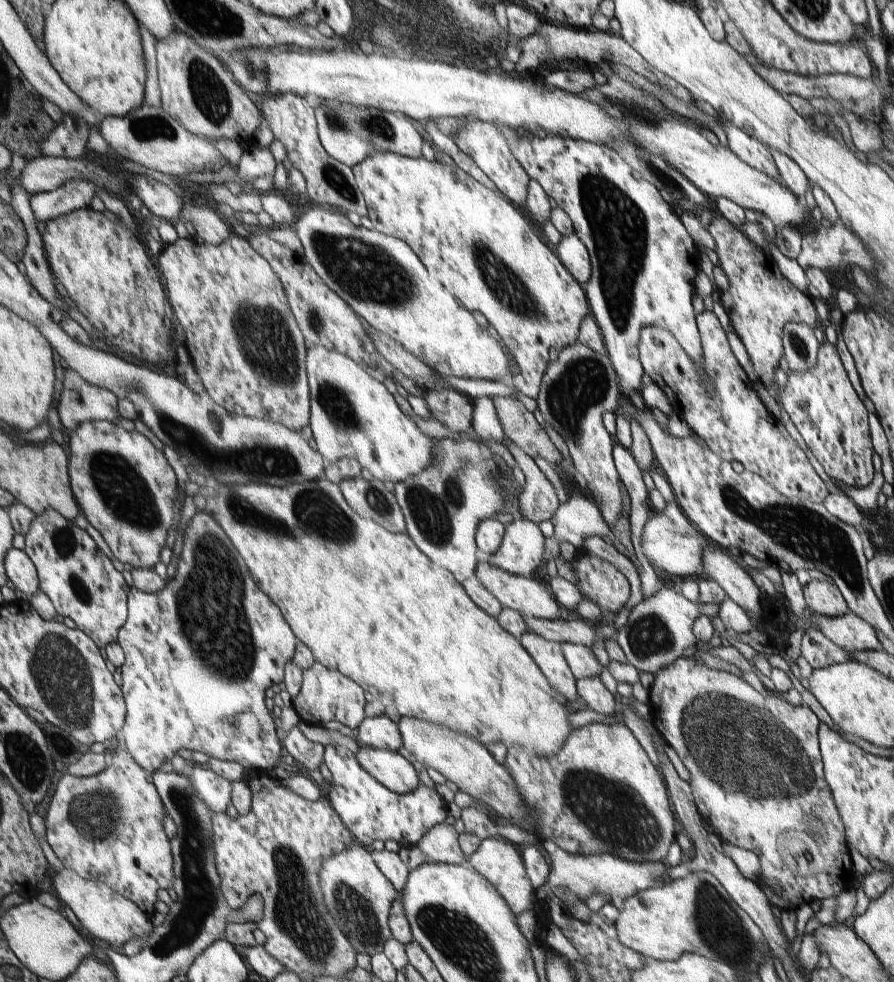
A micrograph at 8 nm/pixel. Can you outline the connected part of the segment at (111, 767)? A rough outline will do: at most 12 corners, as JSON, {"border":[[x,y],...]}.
{"border":[[117,744],[63,774],[45,838],[149,918],[171,886],[159,792]]}

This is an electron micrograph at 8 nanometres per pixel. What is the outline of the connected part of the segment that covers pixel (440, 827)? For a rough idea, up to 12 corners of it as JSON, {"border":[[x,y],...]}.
{"border":[[453,822],[433,826],[419,850],[431,864],[463,858]]}

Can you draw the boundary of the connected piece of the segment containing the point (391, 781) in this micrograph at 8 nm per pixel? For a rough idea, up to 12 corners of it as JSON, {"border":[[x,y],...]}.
{"border":[[363,746],[355,758],[393,794],[421,784],[393,750]]}

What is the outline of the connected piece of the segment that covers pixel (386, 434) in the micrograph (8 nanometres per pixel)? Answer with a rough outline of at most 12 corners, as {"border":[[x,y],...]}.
{"border":[[307,344],[309,428],[325,464],[393,484],[437,440],[351,358]]}

